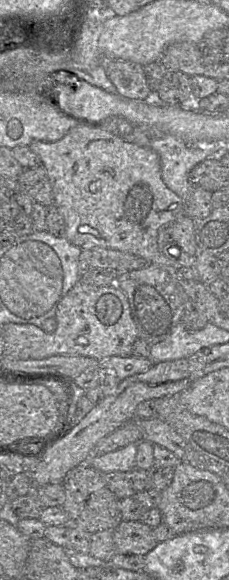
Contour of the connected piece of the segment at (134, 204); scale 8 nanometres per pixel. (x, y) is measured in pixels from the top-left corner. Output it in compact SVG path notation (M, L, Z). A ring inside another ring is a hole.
M78 124L56 142L36 141L29 148L40 158L52 188L53 205L66 225L65 238L79 248L103 247L130 253L156 265L177 281L182 301L181 322L189 330L202 329L209 321L199 298L196 280L186 280L179 275L179 266L169 260L157 244L159 229L171 224L183 214L183 200L170 190L161 177L159 155L150 148L139 146L114 135L104 127Z

